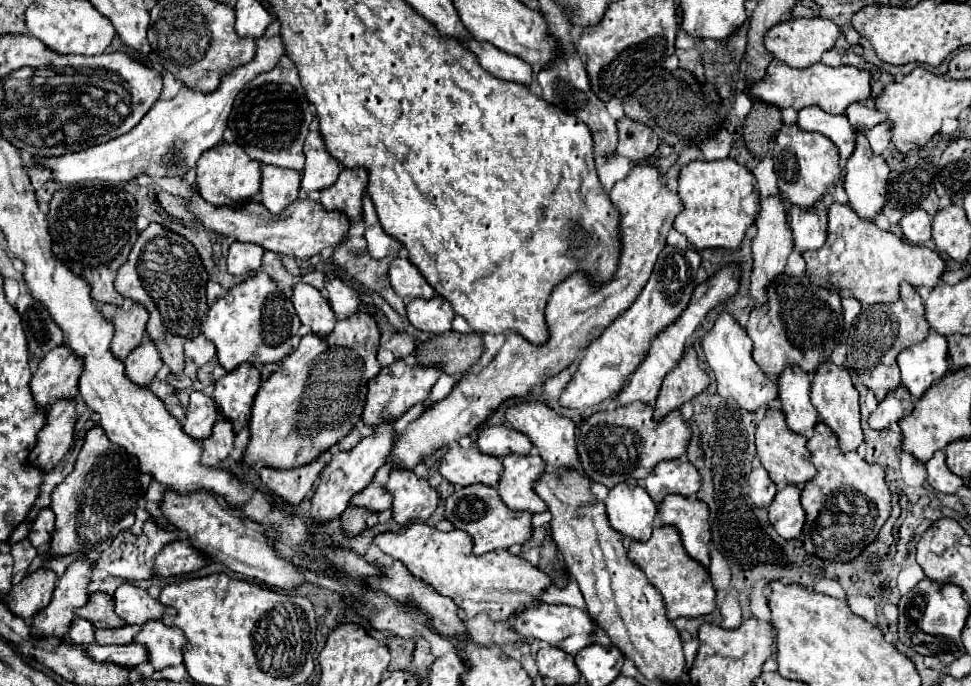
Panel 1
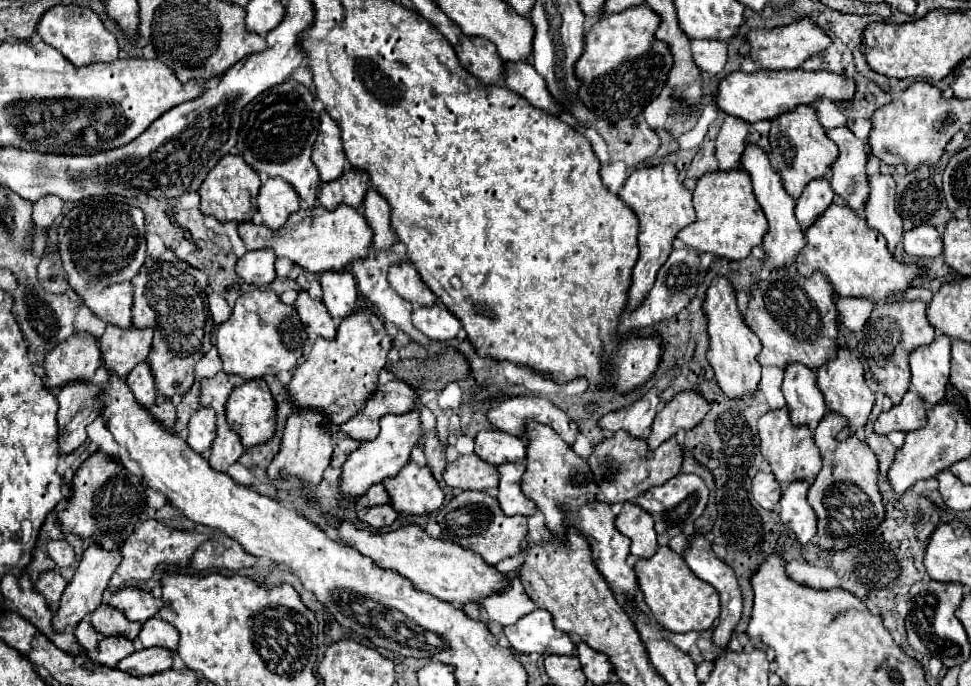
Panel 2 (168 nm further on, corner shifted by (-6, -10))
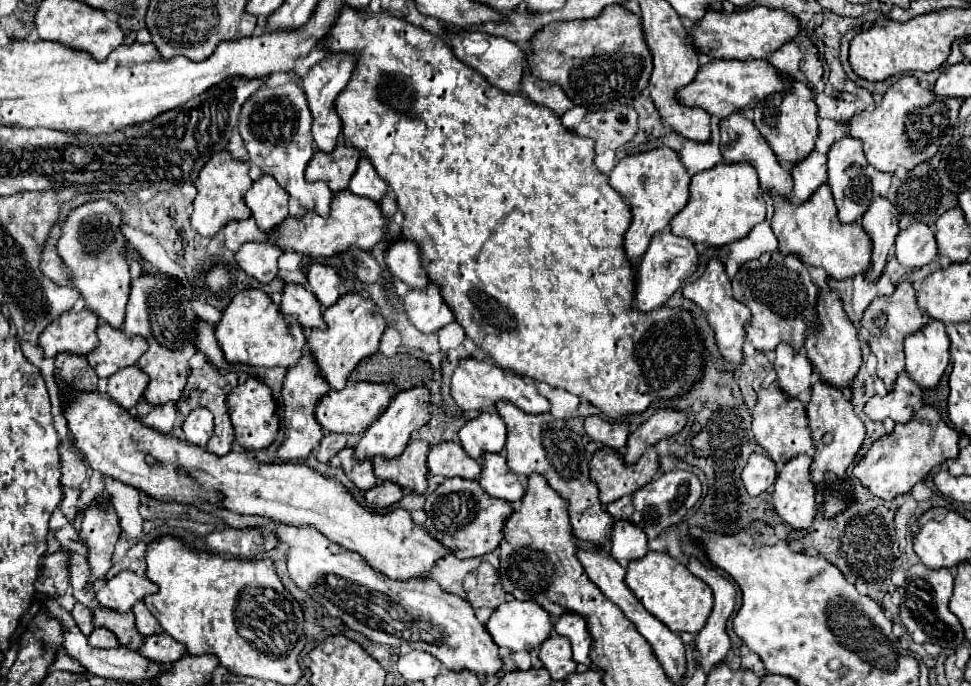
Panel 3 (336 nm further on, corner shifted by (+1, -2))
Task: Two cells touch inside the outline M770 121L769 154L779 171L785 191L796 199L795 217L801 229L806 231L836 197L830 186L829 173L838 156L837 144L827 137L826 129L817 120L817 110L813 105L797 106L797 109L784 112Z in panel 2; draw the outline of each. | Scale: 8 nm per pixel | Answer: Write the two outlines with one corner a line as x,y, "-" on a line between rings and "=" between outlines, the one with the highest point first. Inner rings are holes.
813,105
797,106
797,109
784,112
770,121
771,160
779,171
785,191
793,199
798,199
809,182
829,175
830,167
838,156
837,144
827,137
826,129
817,120
817,110
=
829,175
816,178
815,181
805,186
801,196
796,199
794,210
795,217
803,231
806,231
815,222
815,219
827,210
827,207
834,201
834,197
836,194
830,186

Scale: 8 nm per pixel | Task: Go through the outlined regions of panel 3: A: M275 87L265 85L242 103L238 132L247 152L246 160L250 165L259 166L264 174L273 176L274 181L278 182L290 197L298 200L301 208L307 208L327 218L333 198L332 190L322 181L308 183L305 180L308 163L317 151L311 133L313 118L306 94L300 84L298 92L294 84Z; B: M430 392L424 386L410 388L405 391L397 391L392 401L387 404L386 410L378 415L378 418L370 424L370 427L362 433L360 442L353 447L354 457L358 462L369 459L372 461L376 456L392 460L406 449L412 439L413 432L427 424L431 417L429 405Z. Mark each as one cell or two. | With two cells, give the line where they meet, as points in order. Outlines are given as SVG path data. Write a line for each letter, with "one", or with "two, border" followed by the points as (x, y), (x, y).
A: one
B: one

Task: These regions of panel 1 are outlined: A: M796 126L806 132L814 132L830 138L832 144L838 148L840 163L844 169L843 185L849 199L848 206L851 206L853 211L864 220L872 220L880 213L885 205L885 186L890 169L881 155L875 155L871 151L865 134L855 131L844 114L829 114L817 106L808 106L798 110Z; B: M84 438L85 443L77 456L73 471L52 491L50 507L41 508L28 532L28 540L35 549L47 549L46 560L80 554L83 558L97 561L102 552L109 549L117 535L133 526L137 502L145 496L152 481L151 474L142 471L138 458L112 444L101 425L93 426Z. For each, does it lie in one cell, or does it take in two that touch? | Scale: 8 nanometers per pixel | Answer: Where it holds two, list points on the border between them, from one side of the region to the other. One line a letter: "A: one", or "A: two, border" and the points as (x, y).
A: two, border (856, 131), (854, 133), (854, 147), (843, 167)
B: two, border (50, 507), (53, 513), (53, 524), (46, 548)

